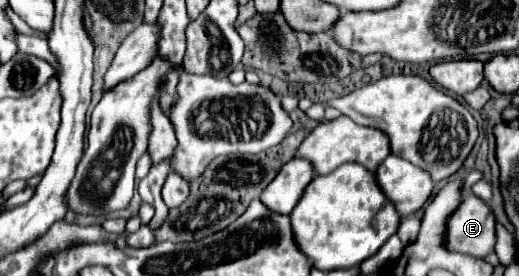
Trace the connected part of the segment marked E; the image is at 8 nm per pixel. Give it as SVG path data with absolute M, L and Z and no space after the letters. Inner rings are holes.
M474 195L464 197L460 207L456 207L456 213L448 217L444 245L448 251L472 257L494 253L496 225L490 207Z

